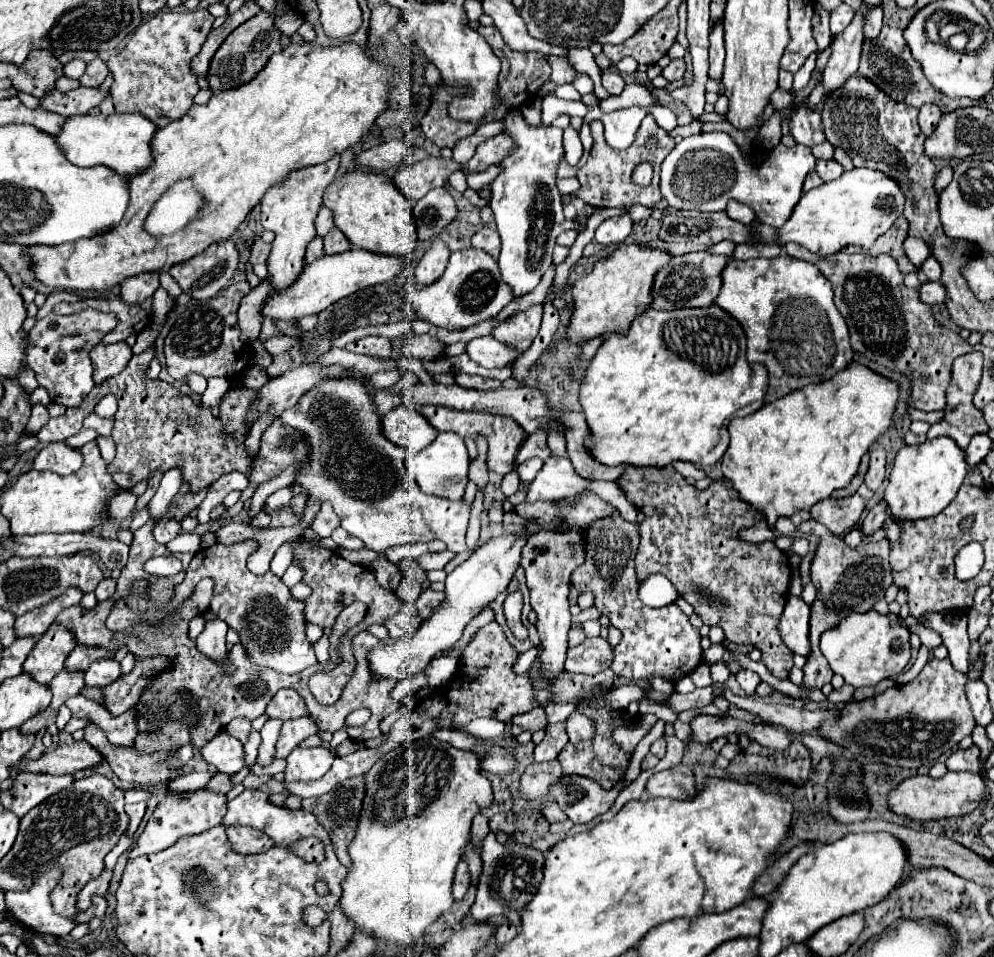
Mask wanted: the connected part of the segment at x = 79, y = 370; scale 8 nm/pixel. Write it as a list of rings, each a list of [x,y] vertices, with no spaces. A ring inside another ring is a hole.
[[[83,309],[73,315],[47,315],[37,321],[37,325],[29,331],[31,345],[27,347],[27,365],[35,371],[35,377],[41,387],[47,389],[51,401],[61,403],[65,407],[75,407],[83,401],[83,397],[95,387],[93,383],[93,365],[89,359],[91,347],[95,347],[103,335],[115,329],[115,315]]]

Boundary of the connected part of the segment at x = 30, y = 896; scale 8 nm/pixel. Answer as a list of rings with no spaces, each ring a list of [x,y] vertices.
[[[51,869],[33,883],[29,893],[21,893],[19,901],[7,901],[7,909],[31,931],[53,937],[67,937],[75,929],[75,921],[57,915],[49,901],[49,893],[57,881],[59,871]]]

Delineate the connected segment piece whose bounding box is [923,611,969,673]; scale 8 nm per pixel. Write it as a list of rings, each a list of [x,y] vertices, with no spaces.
[[[943,611],[925,615],[923,625],[937,631],[943,637],[943,645],[949,651],[949,659],[957,671],[969,671],[969,637],[967,637],[967,615],[961,611]]]

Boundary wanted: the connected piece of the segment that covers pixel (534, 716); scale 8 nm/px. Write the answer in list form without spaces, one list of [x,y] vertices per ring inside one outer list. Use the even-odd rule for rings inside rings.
[[[535,707],[533,711],[511,719],[511,733],[513,735],[519,735],[521,731],[539,731],[545,727],[547,727],[547,717],[545,717],[543,707]]]

